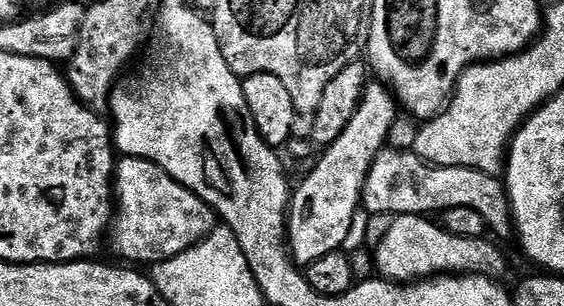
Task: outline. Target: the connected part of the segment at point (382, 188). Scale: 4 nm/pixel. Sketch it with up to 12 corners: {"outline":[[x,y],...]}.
{"outline":[[386,147],[364,212],[440,215],[471,207],[514,236],[500,176],[430,165]]}

